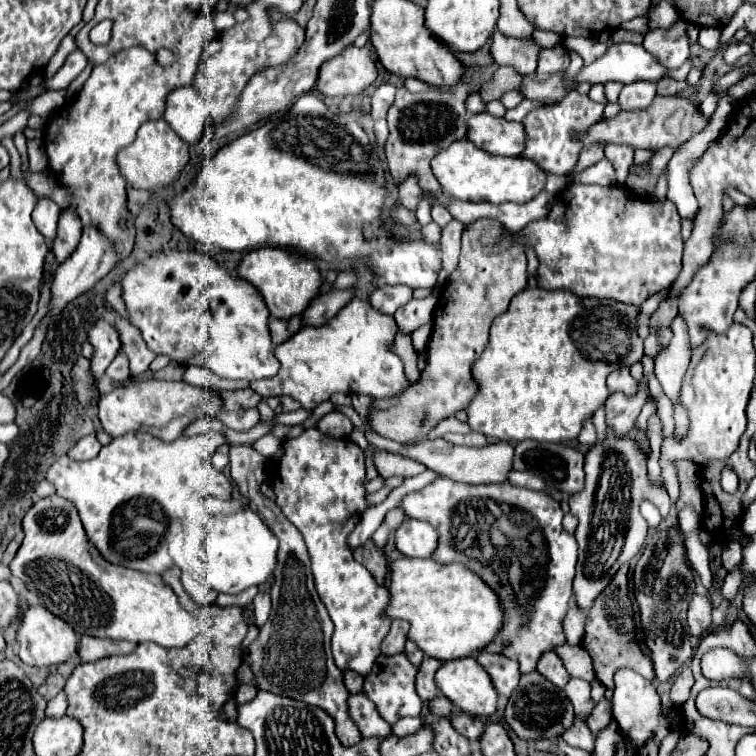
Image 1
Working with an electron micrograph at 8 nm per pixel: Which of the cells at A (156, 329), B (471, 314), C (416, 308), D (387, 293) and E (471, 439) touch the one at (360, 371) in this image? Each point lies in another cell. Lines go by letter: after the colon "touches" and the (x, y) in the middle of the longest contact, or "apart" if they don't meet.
A: touches (276, 374)
B: touches (394, 398)
C: touches (396, 323)
D: touches (378, 310)
E: apart

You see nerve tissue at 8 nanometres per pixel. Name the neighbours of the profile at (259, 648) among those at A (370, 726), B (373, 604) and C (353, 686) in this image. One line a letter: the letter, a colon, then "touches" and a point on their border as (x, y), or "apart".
A: touches (353, 719)
B: touches (313, 582)
C: touches (345, 683)

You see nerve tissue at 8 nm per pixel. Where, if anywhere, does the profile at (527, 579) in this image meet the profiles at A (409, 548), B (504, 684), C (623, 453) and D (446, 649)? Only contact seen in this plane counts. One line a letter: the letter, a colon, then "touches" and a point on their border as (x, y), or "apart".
A: touches (433, 526)
B: touches (514, 659)
C: touches (576, 566)
D: touches (484, 581)

